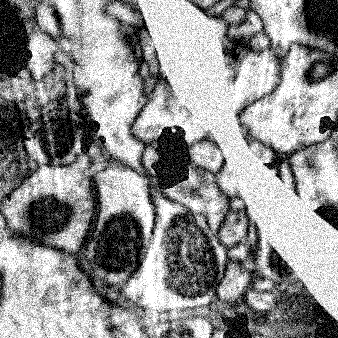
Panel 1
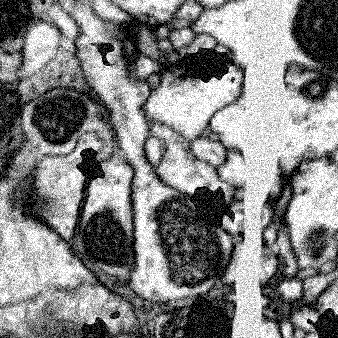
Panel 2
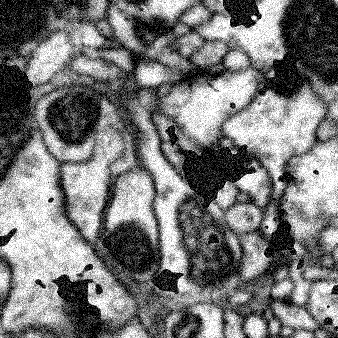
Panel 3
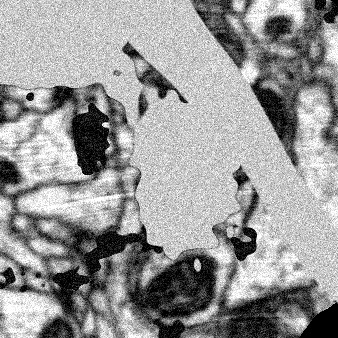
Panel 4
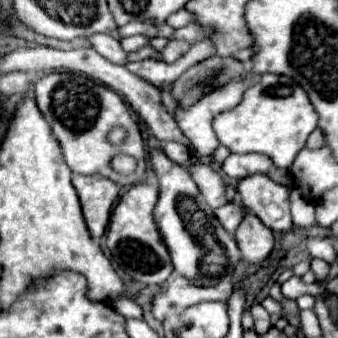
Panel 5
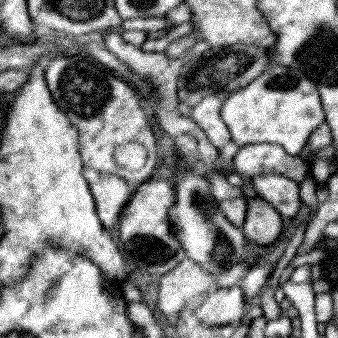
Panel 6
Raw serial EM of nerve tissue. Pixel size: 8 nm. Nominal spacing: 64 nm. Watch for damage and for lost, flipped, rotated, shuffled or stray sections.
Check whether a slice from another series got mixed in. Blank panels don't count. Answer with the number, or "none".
none

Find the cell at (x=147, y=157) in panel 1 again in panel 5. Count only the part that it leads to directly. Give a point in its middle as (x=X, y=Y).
(x=178, y=153)

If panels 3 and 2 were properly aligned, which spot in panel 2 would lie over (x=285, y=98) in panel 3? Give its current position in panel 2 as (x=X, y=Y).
(x=308, y=103)

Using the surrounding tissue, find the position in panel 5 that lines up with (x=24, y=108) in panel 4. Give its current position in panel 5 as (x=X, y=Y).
(x=312, y=145)

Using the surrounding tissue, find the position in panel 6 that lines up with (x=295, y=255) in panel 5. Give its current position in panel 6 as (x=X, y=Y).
(x=305, y=246)

